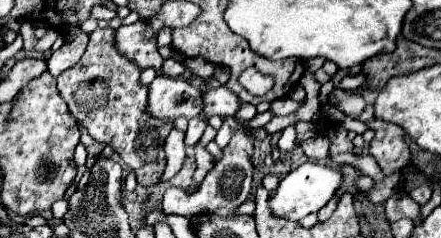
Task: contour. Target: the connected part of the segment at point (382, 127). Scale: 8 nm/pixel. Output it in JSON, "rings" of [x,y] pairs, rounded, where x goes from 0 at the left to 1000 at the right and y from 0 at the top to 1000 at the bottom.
{"rings":[[[844,500],[830,525],[853,559],[839,601],[839,651],[857,676],[871,735],[889,735],[893,718],[934,693],[930,626],[916,601],[916,550],[907,550],[902,525],[862,500]]]}

